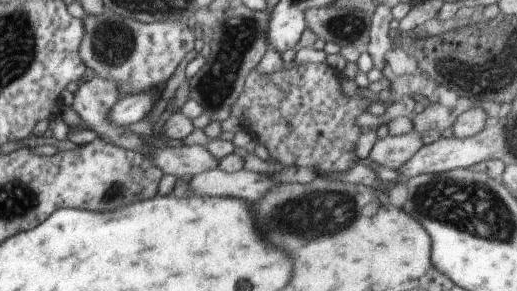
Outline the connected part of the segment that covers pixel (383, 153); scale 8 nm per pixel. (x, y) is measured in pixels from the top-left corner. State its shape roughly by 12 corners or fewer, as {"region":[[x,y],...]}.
{"region":[[412,129],[376,137],[367,157],[396,170],[422,145]]}

